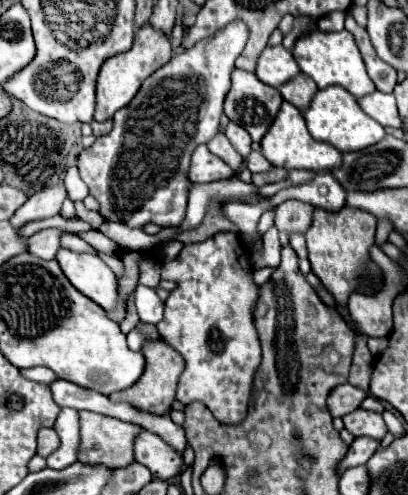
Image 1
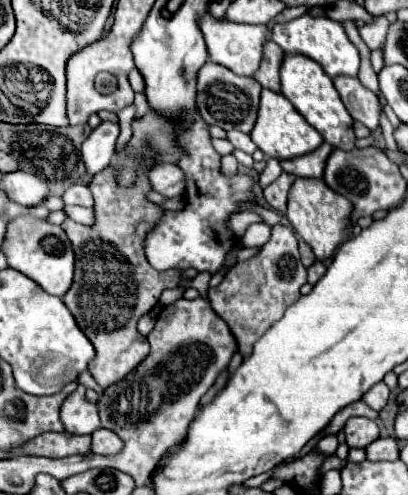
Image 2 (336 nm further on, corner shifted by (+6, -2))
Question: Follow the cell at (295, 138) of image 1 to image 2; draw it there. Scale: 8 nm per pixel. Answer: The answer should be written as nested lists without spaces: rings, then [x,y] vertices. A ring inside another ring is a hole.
[[[262,90],[260,108],[258,108],[258,120],[256,120],[256,126],[250,132],[250,136],[252,136],[254,144],[268,158],[278,158],[278,160],[286,160],[286,158],[296,158],[296,156],[308,154],[308,152],[316,150],[324,142],[320,132],[314,130],[280,92],[270,92],[270,90]]]

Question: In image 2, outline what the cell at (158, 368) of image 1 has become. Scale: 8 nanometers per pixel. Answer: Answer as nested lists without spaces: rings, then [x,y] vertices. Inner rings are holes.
[[[116,166],[104,168],[90,182],[90,190],[96,192],[94,226],[82,226],[74,220],[62,224],[76,256],[74,282],[62,300],[96,350],[88,370],[102,388],[122,380],[148,356],[148,340],[136,330],[136,324],[156,306],[166,288],[180,284],[180,270],[158,272],[144,256],[144,236],[164,214],[158,204],[146,200],[146,192],[152,190],[146,174],[138,172],[134,184],[120,186],[116,180],[118,170]]]

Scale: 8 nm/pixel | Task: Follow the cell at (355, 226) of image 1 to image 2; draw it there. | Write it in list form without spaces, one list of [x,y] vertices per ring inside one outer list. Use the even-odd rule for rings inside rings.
[[[296,178],[290,192],[288,192],[288,212],[286,218],[292,222],[300,238],[304,238],[318,260],[330,258],[336,248],[346,240],[350,232],[350,212],[352,204],[342,194],[334,192],[326,186],[324,180],[316,178]]]

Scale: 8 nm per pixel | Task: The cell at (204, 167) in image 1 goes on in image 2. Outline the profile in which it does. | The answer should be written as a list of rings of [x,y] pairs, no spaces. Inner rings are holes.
[[[160,164],[148,172],[148,180],[154,192],[162,194],[164,198],[174,198],[184,194],[184,174],[178,170],[176,164]]]

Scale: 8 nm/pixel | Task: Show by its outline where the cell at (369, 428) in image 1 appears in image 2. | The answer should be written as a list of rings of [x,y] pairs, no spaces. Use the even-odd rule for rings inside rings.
[[[350,418],[344,426],[344,434],[350,448],[366,448],[378,438],[378,426],[368,418]]]

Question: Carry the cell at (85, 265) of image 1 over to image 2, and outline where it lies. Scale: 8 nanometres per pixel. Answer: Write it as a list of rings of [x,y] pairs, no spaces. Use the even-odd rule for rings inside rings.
[[[34,216],[12,218],[6,228],[2,252],[10,268],[34,280],[44,292],[54,296],[64,296],[68,292],[74,276],[74,252],[68,236],[62,232],[60,226]]]

